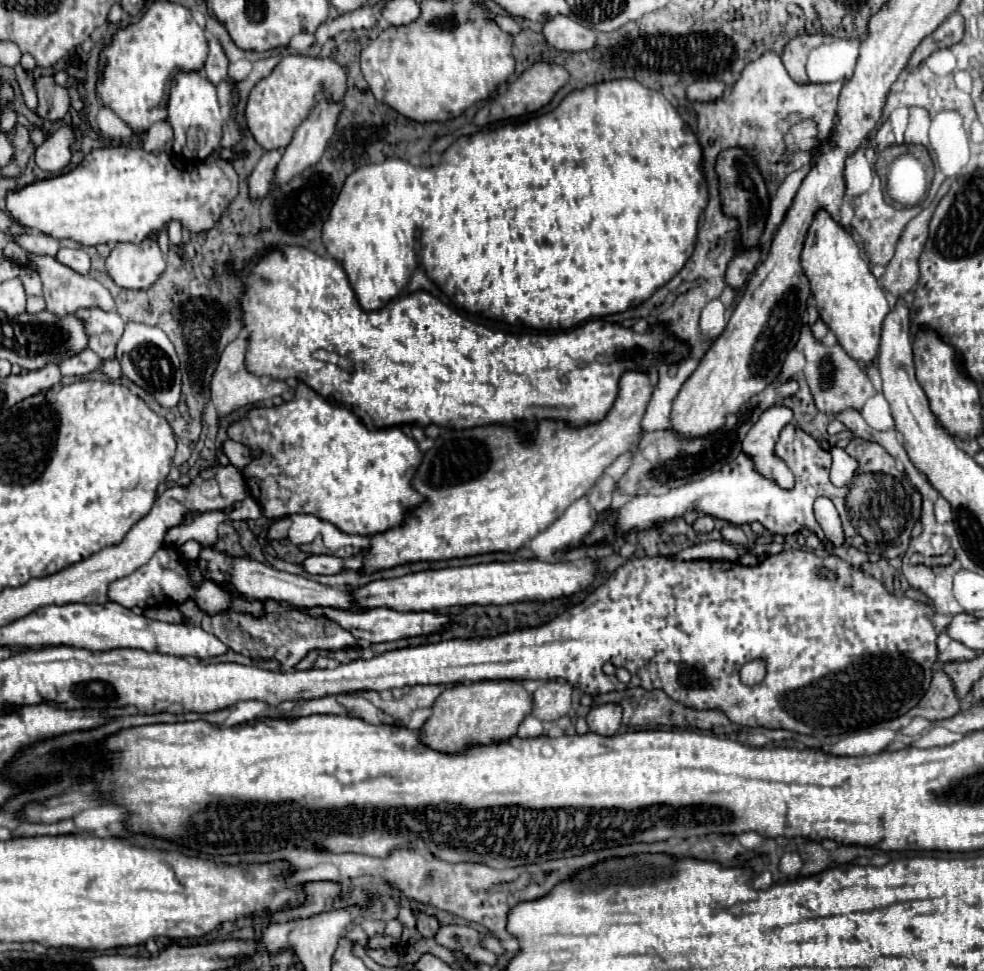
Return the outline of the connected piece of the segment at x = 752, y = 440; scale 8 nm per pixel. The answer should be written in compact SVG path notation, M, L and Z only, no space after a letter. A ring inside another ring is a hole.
M767 408L767 412L763 412L763 416L759 416L759 420L751 426L741 446L741 452L755 460L755 468L759 468L763 476L771 476L771 480L775 480L781 488L793 488L795 484L793 472L775 456L775 442L787 422L793 422L789 408Z

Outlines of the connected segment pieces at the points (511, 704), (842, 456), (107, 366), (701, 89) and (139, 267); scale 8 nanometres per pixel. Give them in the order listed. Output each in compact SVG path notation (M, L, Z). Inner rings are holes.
M481 680L447 688L433 704L433 714L423 726L423 742L439 752L461 752L471 744L491 744L517 734L519 724L531 714L531 694L517 680Z
M831 448L831 456L833 456L833 466L831 466L831 482L835 486L849 486L853 482L853 478L857 476L857 468L859 462L855 458L851 458L845 450L841 448Z
M105 360L105 362L103 362L103 372L105 372L111 380L117 380L117 378L123 376L121 366L119 366L117 360Z
M707 80L707 82L693 82L687 86L685 96L689 102L713 102L721 98L725 92L725 84L717 80Z
M145 238L141 244L117 244L107 258L107 272L117 286L151 288L165 272L165 256L155 238Z

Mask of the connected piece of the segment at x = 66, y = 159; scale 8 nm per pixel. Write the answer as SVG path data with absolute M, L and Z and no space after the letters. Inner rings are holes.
M71 126L57 128L35 152L35 162L41 170L47 172L61 172L69 166L73 158L73 146L77 142L75 130Z

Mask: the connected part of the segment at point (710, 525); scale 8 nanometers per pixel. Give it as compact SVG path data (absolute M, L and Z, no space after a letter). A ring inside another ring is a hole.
M699 516L697 520L695 520L695 524L693 524L693 530L697 532L697 534L709 534L711 530L715 528L715 520L711 518L711 516Z

